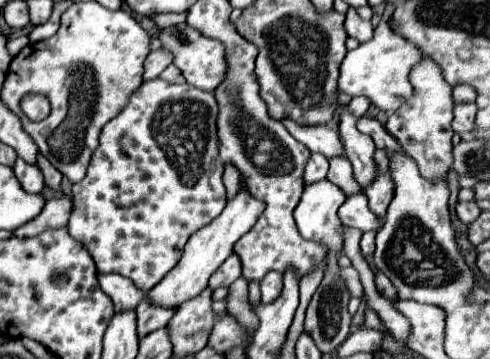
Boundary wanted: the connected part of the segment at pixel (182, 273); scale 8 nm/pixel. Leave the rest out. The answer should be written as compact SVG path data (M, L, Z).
M240 180L240 190L234 198L230 198L226 202L226 208L222 210L220 216L216 216L210 224L206 224L204 228L200 228L196 234L190 236L190 240L184 246L182 258L178 260L178 264L148 292L148 300L166 308L178 308L182 302L198 296L206 286L208 286L208 278L212 276L212 272L232 254L234 244L256 224L256 220L260 218L262 210L266 208L266 204L258 198L254 198L248 190L244 180Z

